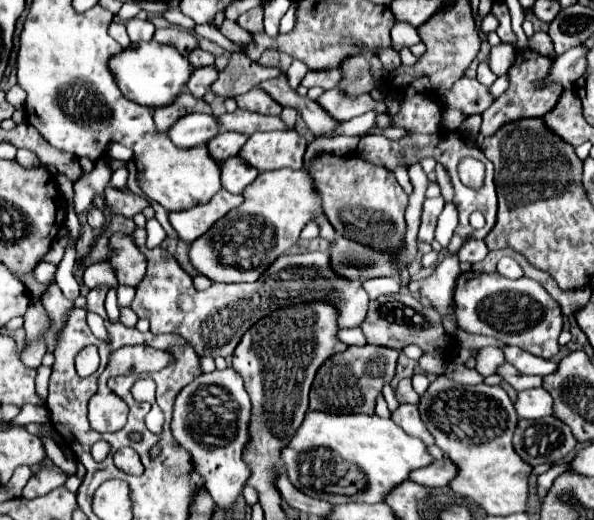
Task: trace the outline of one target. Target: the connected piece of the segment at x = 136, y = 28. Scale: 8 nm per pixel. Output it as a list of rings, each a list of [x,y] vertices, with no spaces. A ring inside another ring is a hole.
[[[135,17],[135,19],[129,19],[125,25],[127,25],[129,39],[131,39],[133,43],[151,41],[151,39],[153,39],[153,23],[151,23],[151,21],[143,21],[143,19]]]

